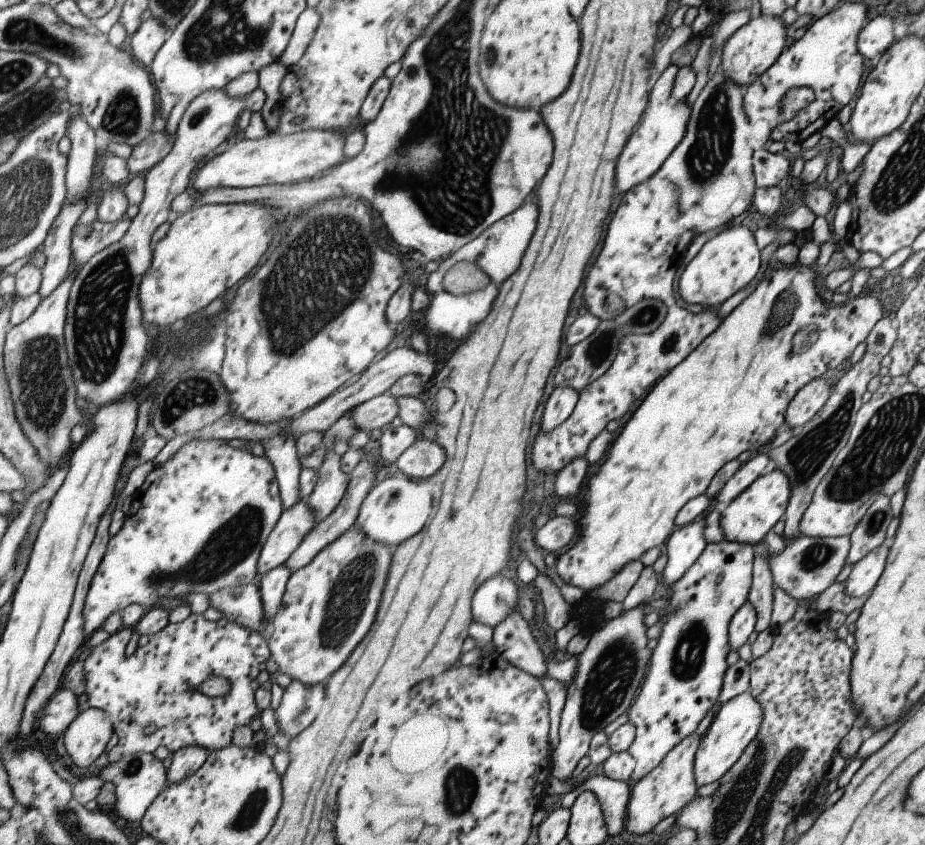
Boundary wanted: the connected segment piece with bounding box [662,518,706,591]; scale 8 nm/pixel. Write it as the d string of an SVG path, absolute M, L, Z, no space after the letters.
M703 518L676 528L665 542L667 562L663 568L663 586L667 591L697 560L706 546L703 538Z

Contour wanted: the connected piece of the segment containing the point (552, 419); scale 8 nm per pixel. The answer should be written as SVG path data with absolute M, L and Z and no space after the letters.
M569 386L553 388L553 392L549 394L549 398L543 406L541 430L549 432L549 430L553 430L562 424L573 411L577 400L578 392L575 392L573 388L569 388Z

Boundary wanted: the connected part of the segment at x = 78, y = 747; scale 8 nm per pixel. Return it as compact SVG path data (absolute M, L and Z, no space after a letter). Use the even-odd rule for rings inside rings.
M88 708L75 716L63 732L67 756L77 767L94 764L112 735L112 725L105 712Z

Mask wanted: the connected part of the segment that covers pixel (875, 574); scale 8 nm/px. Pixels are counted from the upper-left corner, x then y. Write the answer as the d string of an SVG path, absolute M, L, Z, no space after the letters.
M880 545L855 562L843 584L845 594L851 598L866 598L881 577L887 554L888 549Z

